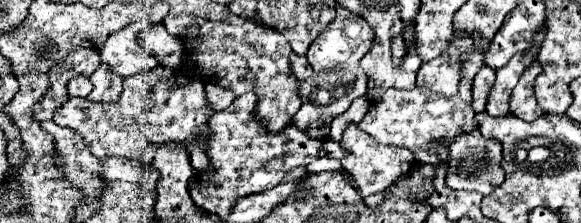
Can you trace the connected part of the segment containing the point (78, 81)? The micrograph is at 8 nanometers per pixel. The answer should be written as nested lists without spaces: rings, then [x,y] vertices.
[[[77,76],[77,78],[73,78],[69,82],[67,88],[69,88],[69,96],[81,96],[81,98],[85,98],[93,90],[93,84],[85,76]]]

